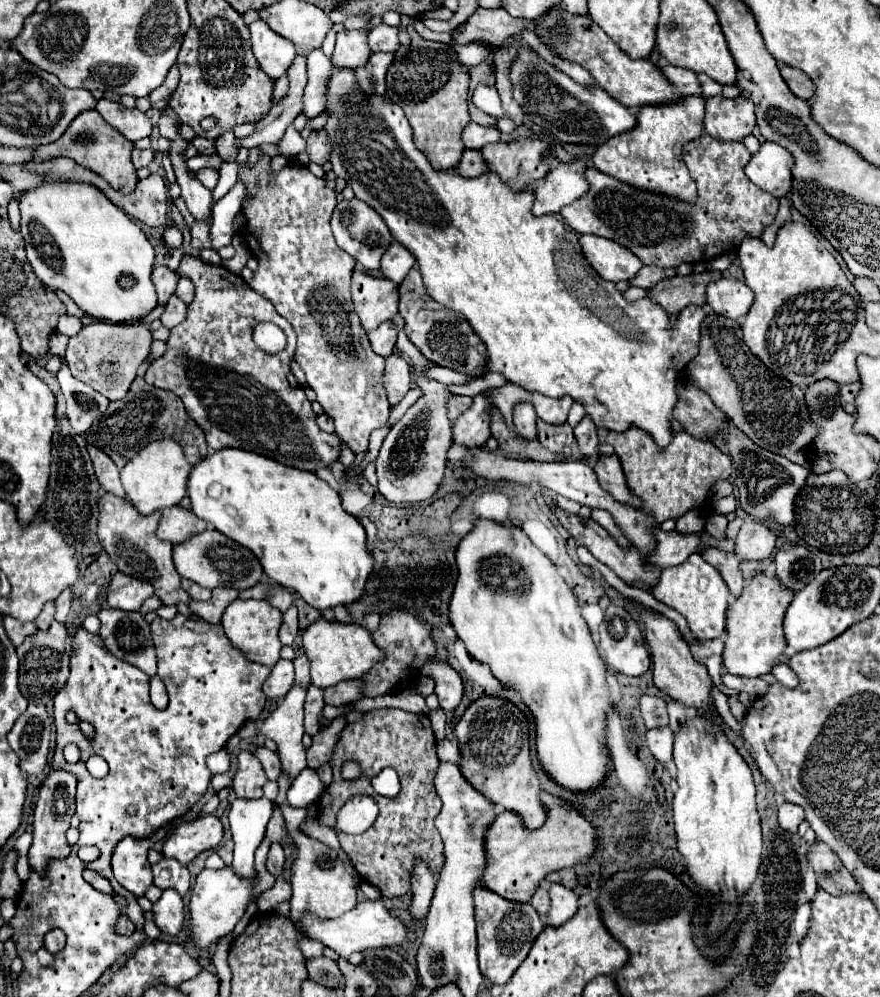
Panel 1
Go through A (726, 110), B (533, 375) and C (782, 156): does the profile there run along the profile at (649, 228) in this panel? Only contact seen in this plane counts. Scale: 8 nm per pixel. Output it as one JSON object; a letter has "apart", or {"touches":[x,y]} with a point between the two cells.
{"A":{"touches":[721,140]},"B":{"touches":[567,225]},"C":{"touches":[756,184]}}

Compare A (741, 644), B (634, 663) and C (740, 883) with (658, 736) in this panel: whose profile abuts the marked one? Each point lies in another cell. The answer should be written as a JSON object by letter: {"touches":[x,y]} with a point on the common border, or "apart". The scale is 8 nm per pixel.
{"A":"apart","B":"apart","C":{"touches":[672,748]}}

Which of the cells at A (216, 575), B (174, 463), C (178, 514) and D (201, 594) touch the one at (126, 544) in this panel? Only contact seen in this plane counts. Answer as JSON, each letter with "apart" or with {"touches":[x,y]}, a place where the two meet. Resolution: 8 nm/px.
{"A":{"touches":[173,562]},"B":{"touches":[138,510]},"C":{"touches":[157,535]},"D":{"touches":[185,590]}}

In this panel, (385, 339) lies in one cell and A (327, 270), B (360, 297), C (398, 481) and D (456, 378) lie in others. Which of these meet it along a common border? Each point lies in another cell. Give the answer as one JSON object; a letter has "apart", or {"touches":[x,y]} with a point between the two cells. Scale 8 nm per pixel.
{"A":{"touches":[373,349]},"B":{"touches":[379,325]},"C":{"touches":[397,331]},"D":"apart"}

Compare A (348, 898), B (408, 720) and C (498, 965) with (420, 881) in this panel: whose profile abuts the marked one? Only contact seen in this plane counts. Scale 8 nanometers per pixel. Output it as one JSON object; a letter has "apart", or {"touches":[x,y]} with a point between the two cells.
{"A":"apart","B":{"touches":[413,867]},"C":"apart"}

